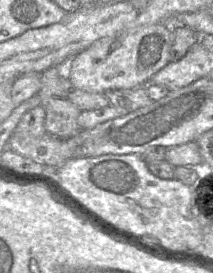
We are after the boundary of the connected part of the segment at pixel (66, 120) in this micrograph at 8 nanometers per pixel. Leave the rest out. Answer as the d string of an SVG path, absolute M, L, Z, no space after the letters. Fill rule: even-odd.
M60 65L52 66L40 75L38 95L46 112L47 134L60 139L75 136L81 130L77 122L81 110L68 97L71 82L60 76Z

